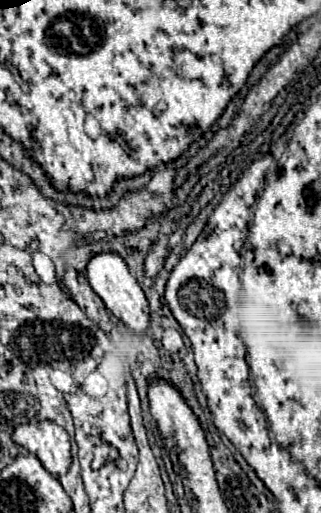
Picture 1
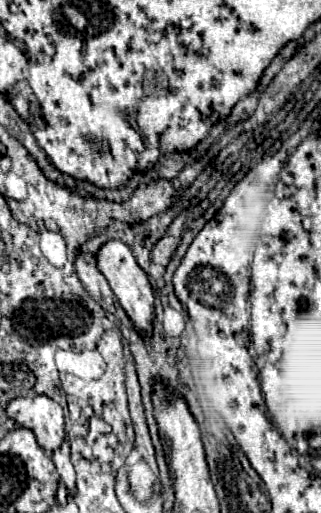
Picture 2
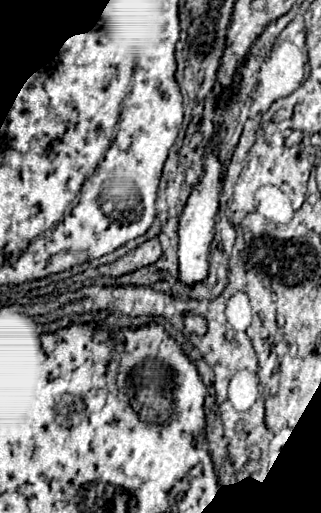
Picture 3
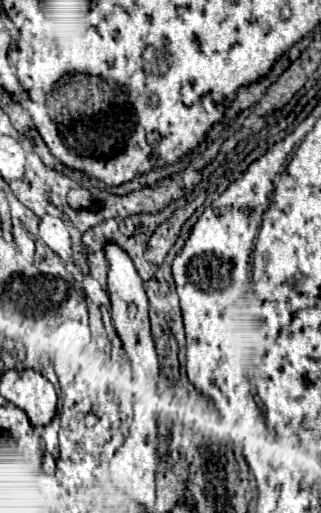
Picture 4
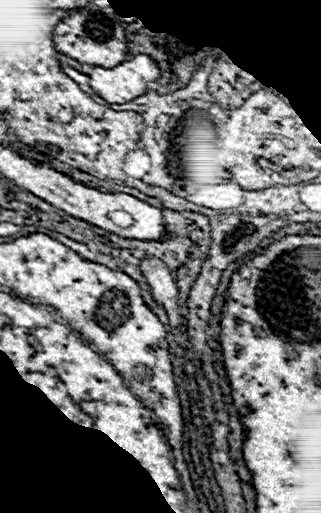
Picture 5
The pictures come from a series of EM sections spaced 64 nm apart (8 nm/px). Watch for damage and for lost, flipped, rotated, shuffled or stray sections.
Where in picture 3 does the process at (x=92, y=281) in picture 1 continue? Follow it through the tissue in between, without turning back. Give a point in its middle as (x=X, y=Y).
(x=195, y=223)

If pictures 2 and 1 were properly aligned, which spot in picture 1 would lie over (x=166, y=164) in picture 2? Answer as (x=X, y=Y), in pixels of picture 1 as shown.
(x=156, y=182)

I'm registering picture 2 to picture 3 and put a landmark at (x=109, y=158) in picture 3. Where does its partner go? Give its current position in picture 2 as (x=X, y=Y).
(x=247, y=320)

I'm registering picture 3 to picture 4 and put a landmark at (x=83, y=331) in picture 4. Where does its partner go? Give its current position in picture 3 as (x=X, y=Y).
(x=256, y=202)

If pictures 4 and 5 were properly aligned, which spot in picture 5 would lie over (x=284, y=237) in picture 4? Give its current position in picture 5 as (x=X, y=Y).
(x=105, y=388)

